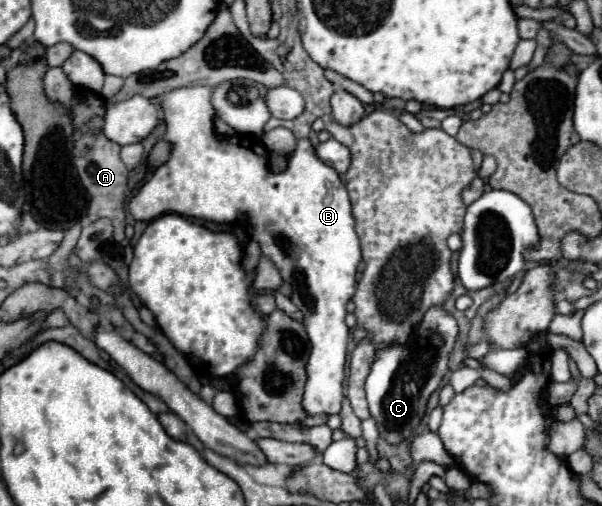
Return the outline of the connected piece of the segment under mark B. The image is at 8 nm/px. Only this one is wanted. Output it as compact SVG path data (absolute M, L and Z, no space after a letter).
M190 86L166 92L166 96L152 98L150 102L160 106L162 122L166 124L164 140L172 144L168 162L164 162L152 178L138 190L128 202L128 210L134 220L150 222L162 214L180 214L186 218L198 218L206 222L228 224L244 218L252 226L252 238L260 244L262 256L266 256L280 272L284 284L290 284L290 300L302 312L302 324L310 338L312 350L306 362L306 386L302 396L302 410L308 416L340 414L344 400L344 364L350 328L346 326L346 304L356 292L356 268L360 262L360 244L354 232L354 218L350 212L350 200L340 176L328 164L318 160L310 140L300 140L296 152L288 159L288 168L282 174L272 174L266 168L266 148L254 136L230 136L218 138L214 132L214 106L210 104L212 88Z

